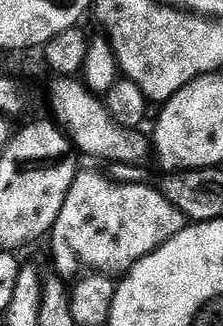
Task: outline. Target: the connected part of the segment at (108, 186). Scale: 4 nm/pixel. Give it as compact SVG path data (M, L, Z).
M78 170L51 232L53 261L62 280L80 276L83 269L110 277L124 276L143 257L180 234L187 218L161 190L148 185L145 181L117 183L108 174Z

